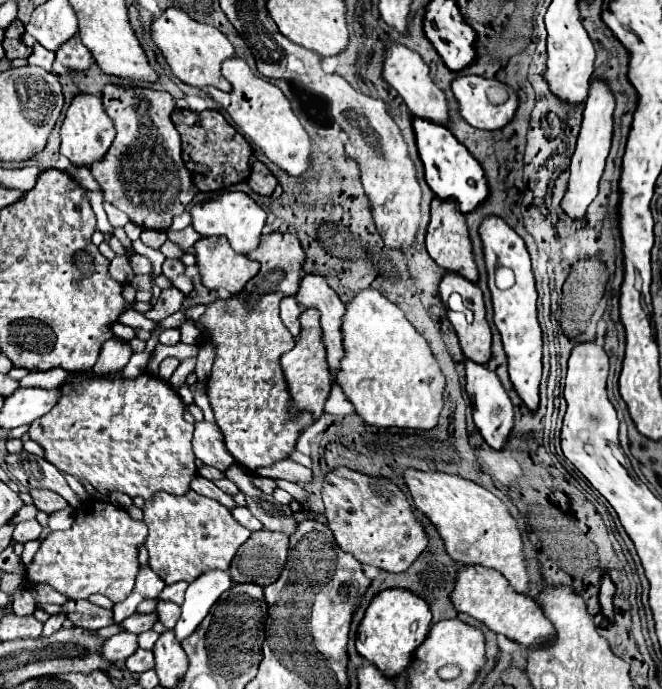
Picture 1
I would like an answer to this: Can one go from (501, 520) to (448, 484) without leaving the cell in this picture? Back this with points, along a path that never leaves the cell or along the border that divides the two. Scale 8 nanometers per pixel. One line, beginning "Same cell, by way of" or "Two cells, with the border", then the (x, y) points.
Same cell, by way of (473, 500)

